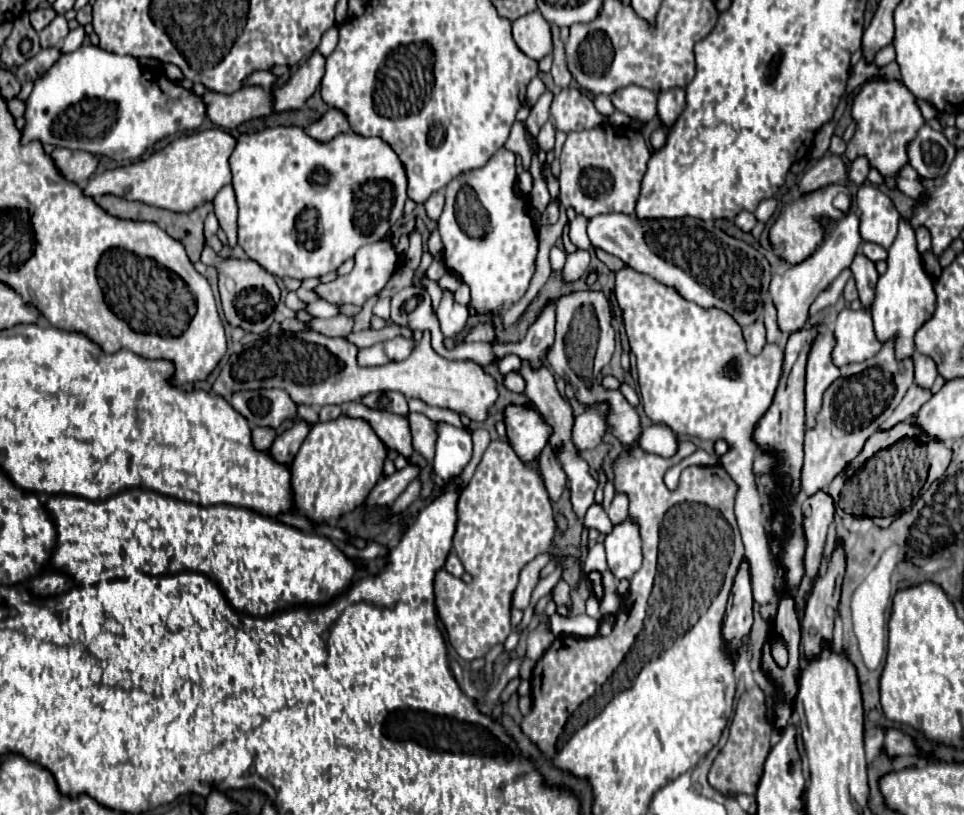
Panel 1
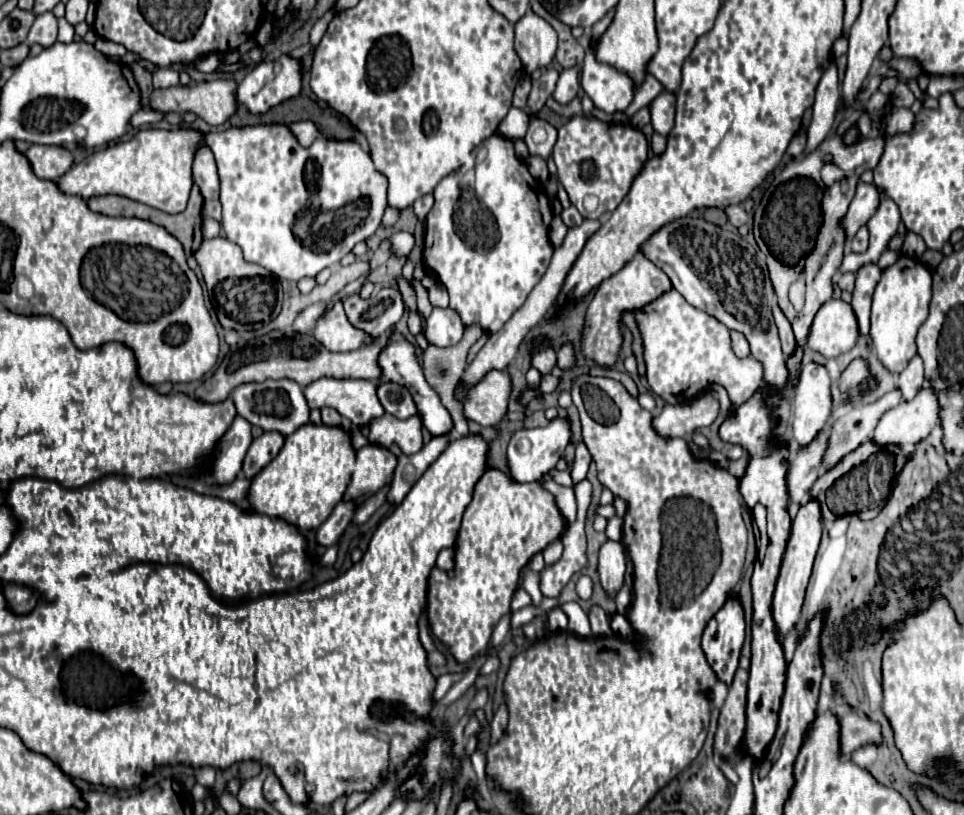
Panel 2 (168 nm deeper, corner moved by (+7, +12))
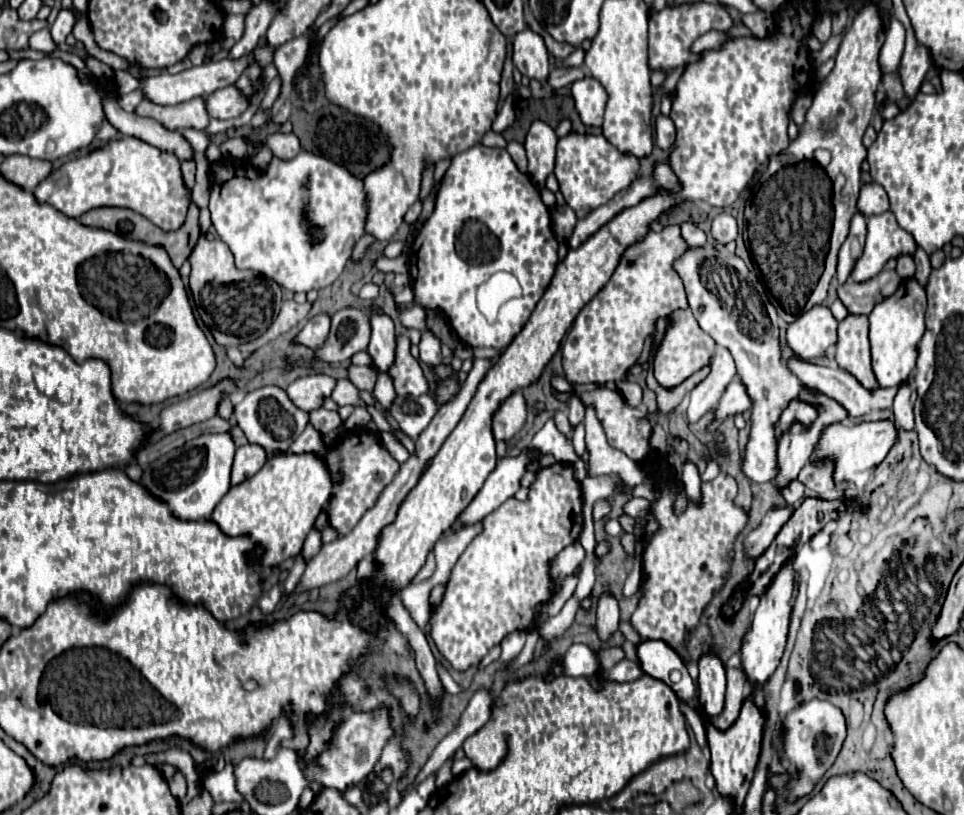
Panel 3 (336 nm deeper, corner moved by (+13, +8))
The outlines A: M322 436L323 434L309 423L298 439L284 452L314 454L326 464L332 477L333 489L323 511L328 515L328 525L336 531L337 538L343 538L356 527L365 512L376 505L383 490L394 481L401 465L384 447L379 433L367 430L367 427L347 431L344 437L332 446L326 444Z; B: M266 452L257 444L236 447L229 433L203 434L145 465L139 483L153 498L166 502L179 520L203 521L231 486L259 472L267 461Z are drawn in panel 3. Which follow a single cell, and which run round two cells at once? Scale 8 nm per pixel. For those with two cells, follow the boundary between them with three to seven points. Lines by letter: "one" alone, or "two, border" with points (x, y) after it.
A: one
B: two, border (237, 447), (230, 469), (231, 485)

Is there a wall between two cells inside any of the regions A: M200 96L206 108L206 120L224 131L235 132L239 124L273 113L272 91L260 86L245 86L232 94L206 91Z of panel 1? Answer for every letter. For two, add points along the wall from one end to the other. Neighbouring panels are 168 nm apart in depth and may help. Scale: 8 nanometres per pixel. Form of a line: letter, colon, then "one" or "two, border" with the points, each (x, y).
A: one

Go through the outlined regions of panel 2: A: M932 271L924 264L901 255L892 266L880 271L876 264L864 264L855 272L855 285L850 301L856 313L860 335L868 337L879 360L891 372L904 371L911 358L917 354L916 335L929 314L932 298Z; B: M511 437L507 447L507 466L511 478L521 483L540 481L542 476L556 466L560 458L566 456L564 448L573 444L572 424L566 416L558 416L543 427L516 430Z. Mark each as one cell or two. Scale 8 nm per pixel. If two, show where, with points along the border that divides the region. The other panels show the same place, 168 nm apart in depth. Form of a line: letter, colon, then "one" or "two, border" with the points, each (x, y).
A: two, border (881, 271), (872, 292), (868, 319), (868, 336)
B: one

